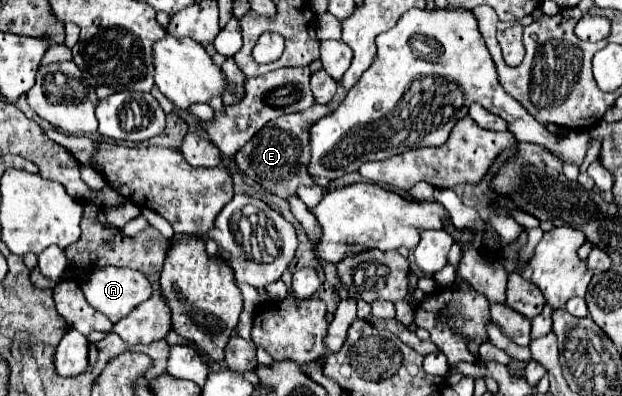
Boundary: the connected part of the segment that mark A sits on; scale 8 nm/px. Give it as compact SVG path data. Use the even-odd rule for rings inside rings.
M113 266L91 272L89 278L81 284L81 288L83 288L87 302L95 310L103 312L113 324L119 322L121 318L125 318L135 306L139 306L141 302L145 302L153 294L153 286L145 278L143 272L137 272L137 270L131 270L131 268L113 268Z

